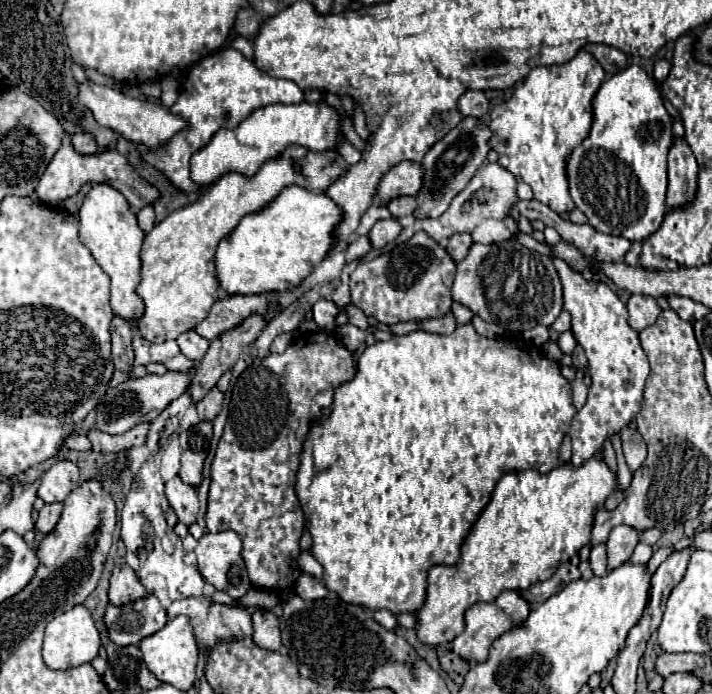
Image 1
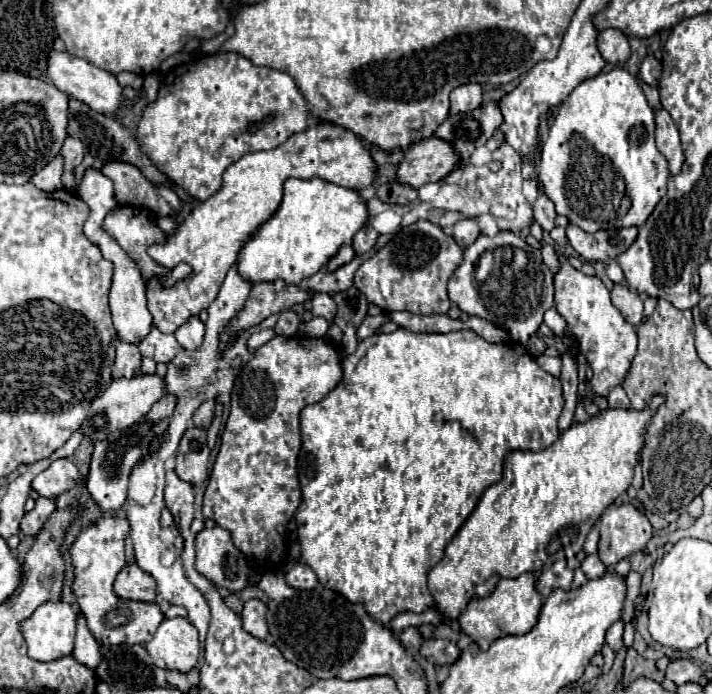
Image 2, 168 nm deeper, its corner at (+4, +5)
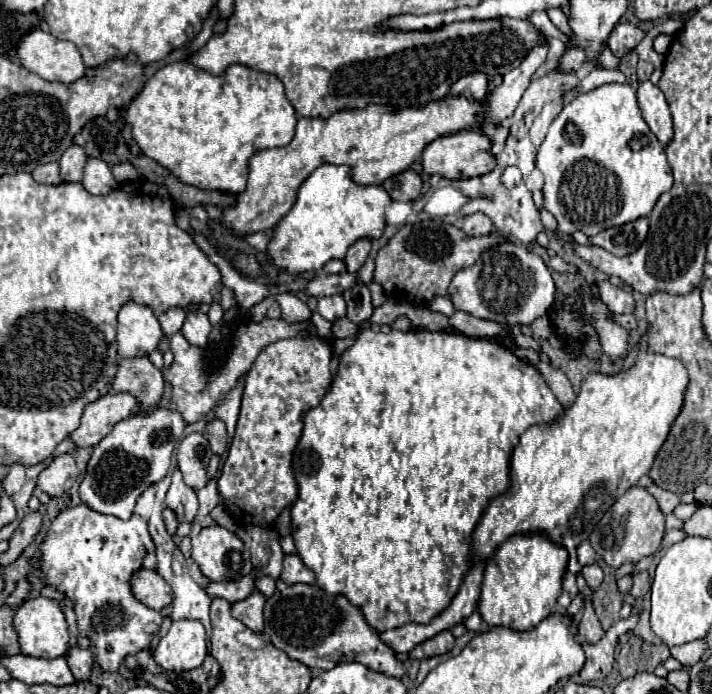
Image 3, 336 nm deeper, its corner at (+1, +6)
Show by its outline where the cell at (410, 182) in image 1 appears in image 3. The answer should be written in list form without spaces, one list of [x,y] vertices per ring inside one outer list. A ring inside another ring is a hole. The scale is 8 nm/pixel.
[[[466,129],[466,131],[432,141],[422,151],[422,167],[428,175],[442,175],[446,179],[468,179],[468,177],[484,175],[484,173],[490,173],[496,165],[496,159],[490,147],[492,147],[492,141],[484,131]]]

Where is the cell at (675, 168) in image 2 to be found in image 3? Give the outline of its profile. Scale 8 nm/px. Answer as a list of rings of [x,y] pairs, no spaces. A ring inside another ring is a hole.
[[[640,81],[636,89],[636,97],[644,121],[658,137],[658,141],[666,145],[672,139],[672,115],[664,99],[664,93],[660,93],[660,89],[654,83]]]

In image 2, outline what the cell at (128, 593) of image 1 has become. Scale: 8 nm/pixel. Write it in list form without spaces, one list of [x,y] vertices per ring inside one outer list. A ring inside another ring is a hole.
[[[127,564],[115,578],[115,594],[119,598],[127,598],[127,600],[153,602],[155,600],[155,582],[137,564]]]

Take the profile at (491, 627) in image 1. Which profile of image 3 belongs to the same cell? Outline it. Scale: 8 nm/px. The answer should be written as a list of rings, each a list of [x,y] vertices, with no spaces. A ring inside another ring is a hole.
[[[518,533],[508,537],[488,561],[482,583],[478,611],[490,627],[534,629],[562,593],[562,581],[568,567],[568,551],[556,545],[546,533]]]

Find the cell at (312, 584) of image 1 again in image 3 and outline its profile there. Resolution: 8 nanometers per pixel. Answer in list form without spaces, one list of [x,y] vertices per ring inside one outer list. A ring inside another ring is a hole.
[[[284,555],[280,579],[286,585],[294,585],[294,583],[308,583],[308,585],[312,585],[316,581],[314,573],[302,563],[302,559],[298,555]]]

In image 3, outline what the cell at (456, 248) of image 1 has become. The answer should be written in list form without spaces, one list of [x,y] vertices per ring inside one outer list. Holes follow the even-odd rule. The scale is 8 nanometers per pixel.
[[[484,213],[466,215],[466,217],[464,217],[462,231],[464,231],[464,233],[468,233],[470,237],[478,237],[478,235],[490,233],[490,231],[492,231],[492,221],[490,221],[490,217],[486,217]]]

